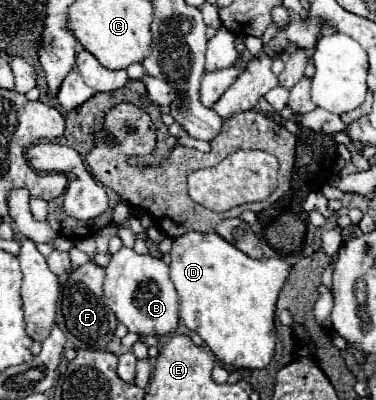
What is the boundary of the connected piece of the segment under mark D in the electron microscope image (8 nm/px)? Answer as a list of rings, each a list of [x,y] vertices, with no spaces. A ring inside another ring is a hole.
[[[187,232],[173,240],[171,282],[181,298],[179,318],[197,332],[213,354],[239,370],[265,368],[275,350],[275,302],[291,264],[283,256],[255,260],[217,232]]]

